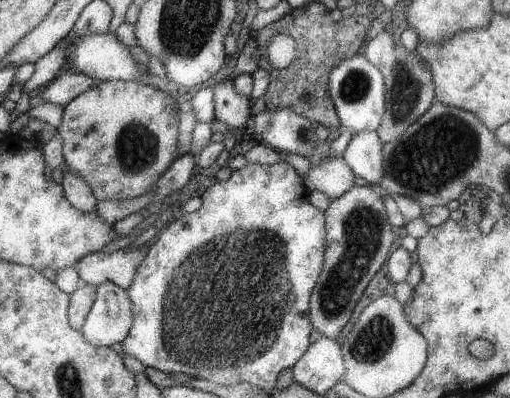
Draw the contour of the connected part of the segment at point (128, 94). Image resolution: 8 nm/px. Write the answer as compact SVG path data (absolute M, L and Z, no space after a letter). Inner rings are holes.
M97 80L86 91L65 101L64 113L56 134L62 140L64 165L78 174L97 201L130 199L152 189L156 180L175 160L178 116L173 112L174 98L140 82Z

